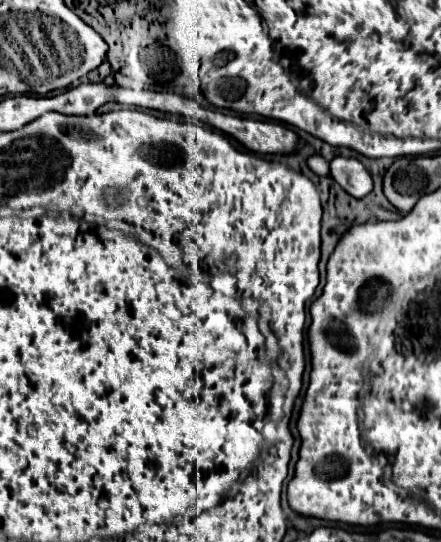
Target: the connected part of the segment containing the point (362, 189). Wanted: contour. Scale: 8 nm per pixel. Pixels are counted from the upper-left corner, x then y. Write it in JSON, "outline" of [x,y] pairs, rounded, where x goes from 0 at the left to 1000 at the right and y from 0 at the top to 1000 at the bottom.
{"outline":[[[757,292],[748,299],[748,321],[803,365],[825,365],[844,351],[844,328],[807,292]]]}

